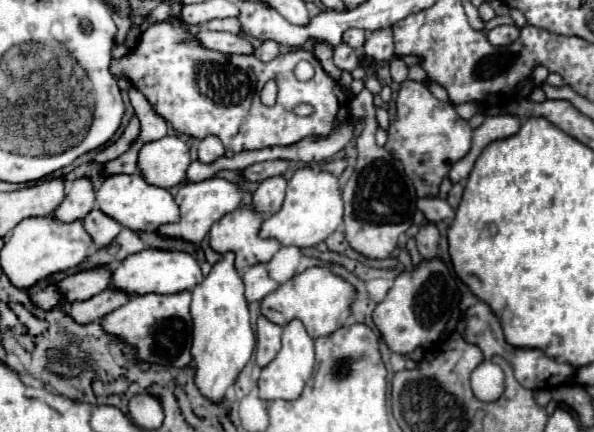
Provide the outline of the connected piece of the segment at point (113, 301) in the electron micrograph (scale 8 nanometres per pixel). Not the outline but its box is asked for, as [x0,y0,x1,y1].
[70,286,130,324]

